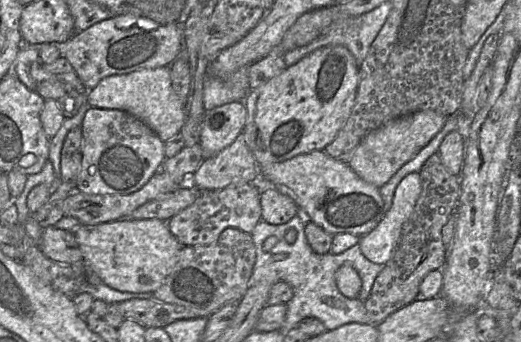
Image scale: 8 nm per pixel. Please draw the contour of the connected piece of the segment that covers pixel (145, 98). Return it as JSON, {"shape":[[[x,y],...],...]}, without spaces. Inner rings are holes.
{"shape":[[[169,66],[106,77],[89,90],[86,96],[91,108],[117,109],[140,119],[163,143],[179,134],[185,122],[186,104],[172,88]]]}

